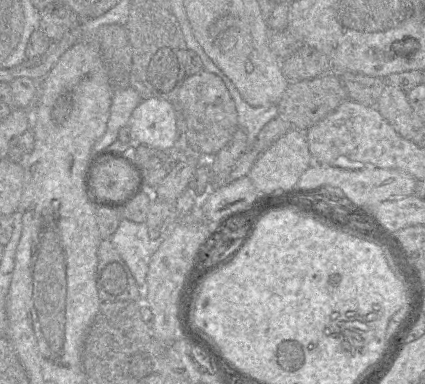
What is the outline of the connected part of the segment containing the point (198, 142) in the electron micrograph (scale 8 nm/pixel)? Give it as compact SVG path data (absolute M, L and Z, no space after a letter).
M202 70L186 78L179 90L178 101L186 121L191 153L204 159L214 156L225 147L239 128L234 101L226 85L216 74Z

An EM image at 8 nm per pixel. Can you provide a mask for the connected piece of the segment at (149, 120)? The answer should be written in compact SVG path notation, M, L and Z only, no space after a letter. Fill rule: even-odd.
M161 98L142 100L134 109L128 126L134 144L169 151L177 140L176 109Z

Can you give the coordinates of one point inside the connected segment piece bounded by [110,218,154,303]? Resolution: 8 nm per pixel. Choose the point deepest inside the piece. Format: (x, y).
(131, 240)

